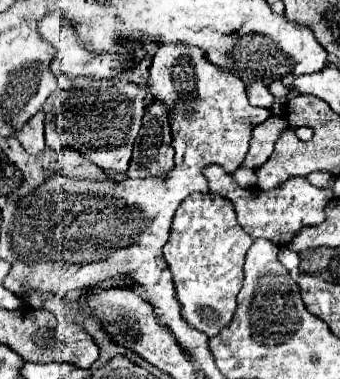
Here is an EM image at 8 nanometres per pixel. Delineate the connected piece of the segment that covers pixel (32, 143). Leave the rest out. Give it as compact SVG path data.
M44 111L36 113L36 117L32 117L32 121L28 121L28 125L24 129L20 129L16 139L22 143L22 147L30 155L42 153L46 149L46 141L44 141Z

